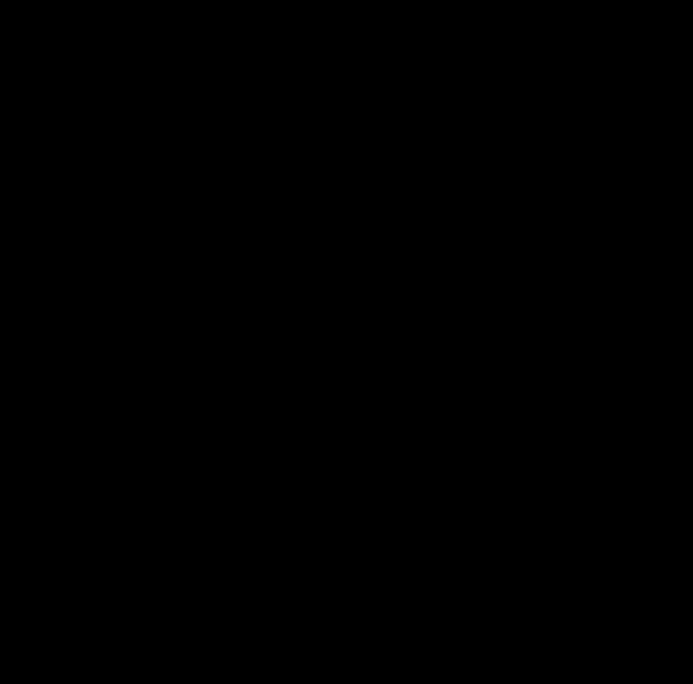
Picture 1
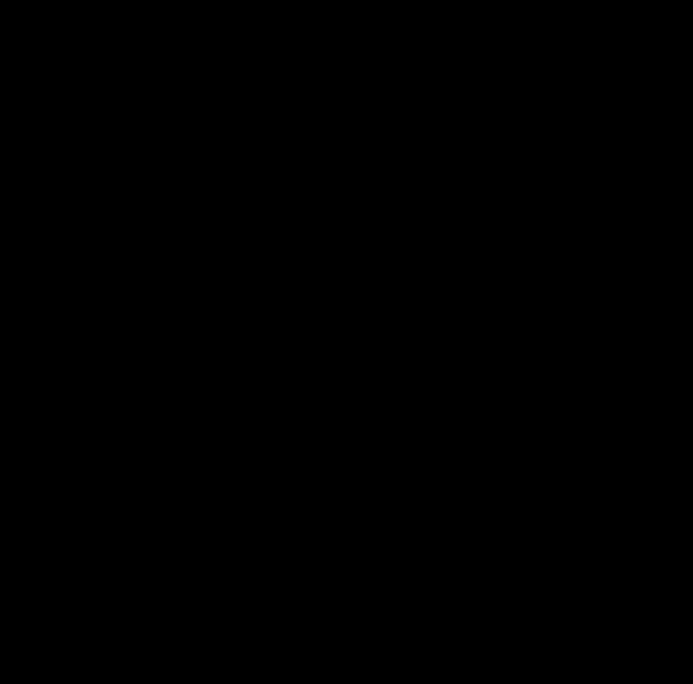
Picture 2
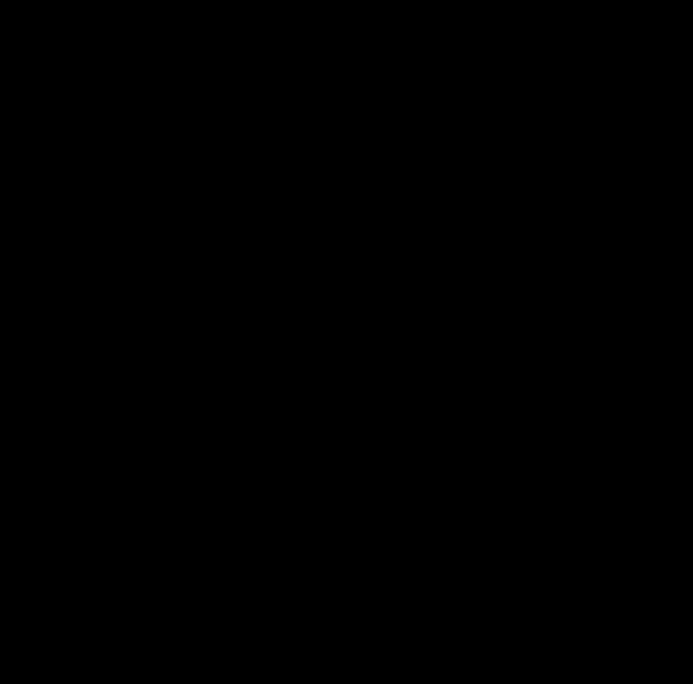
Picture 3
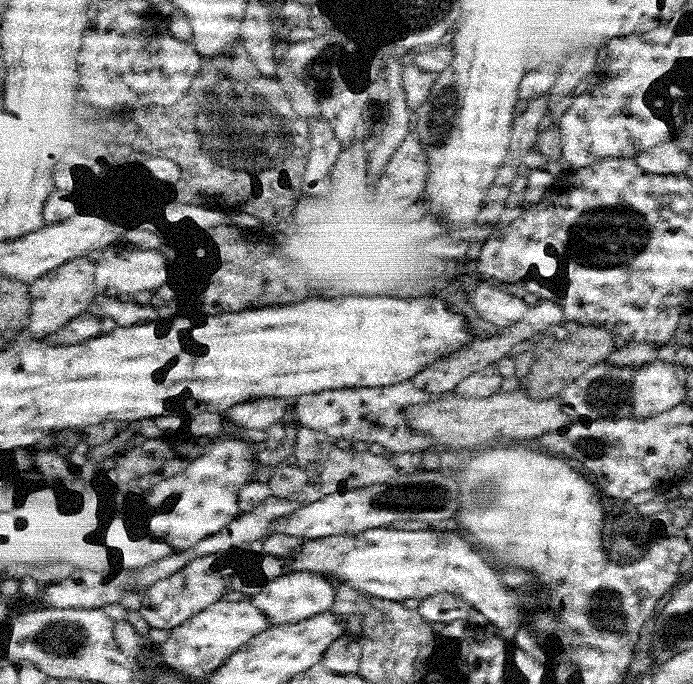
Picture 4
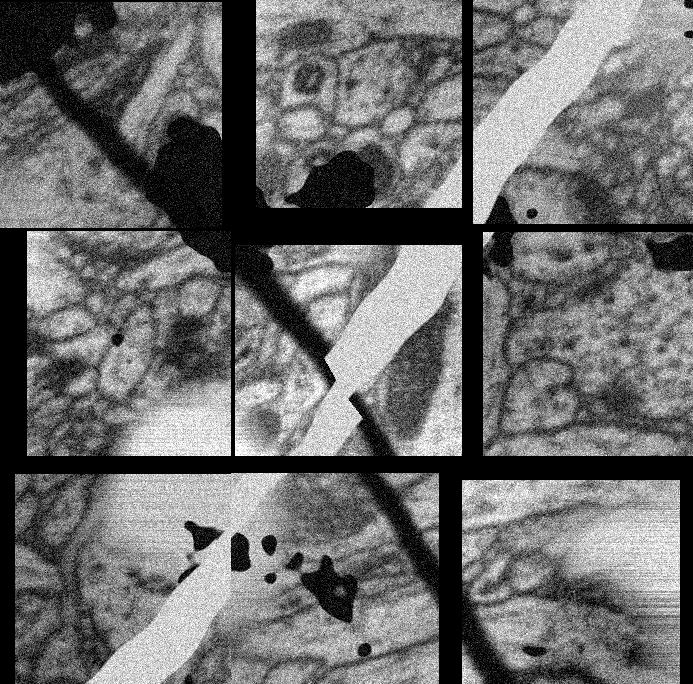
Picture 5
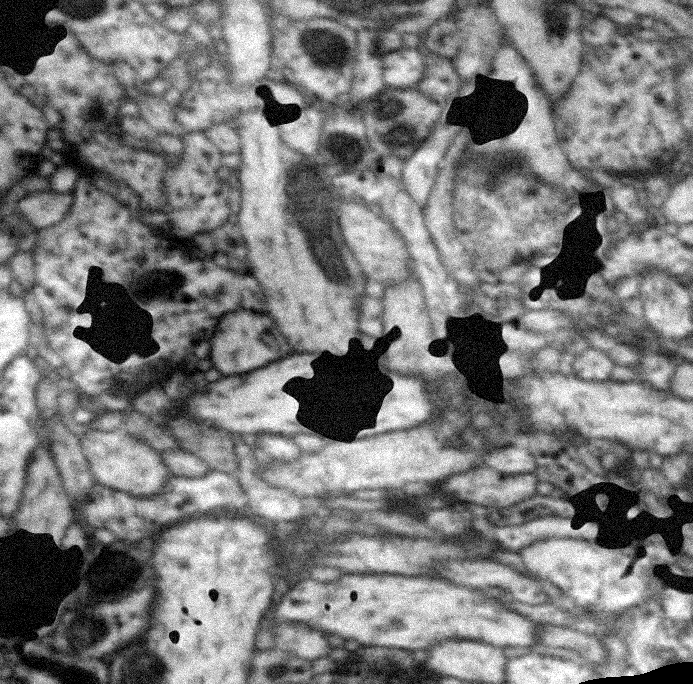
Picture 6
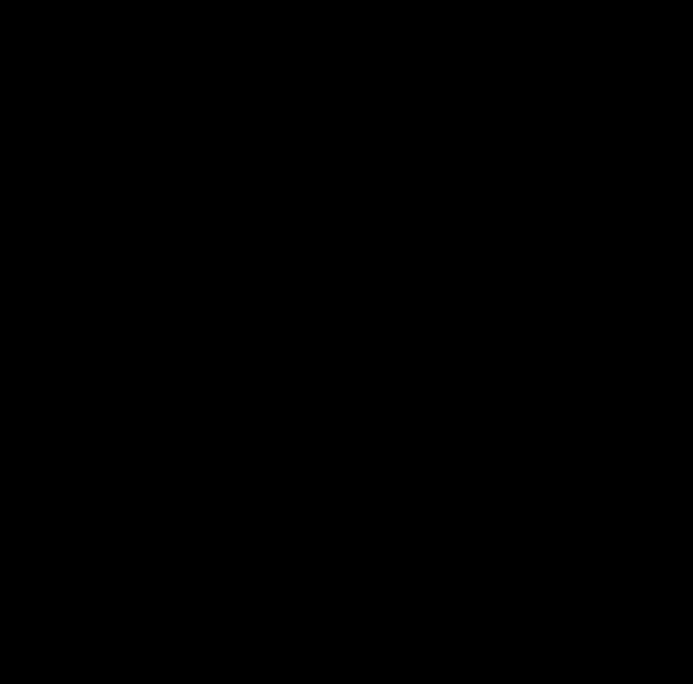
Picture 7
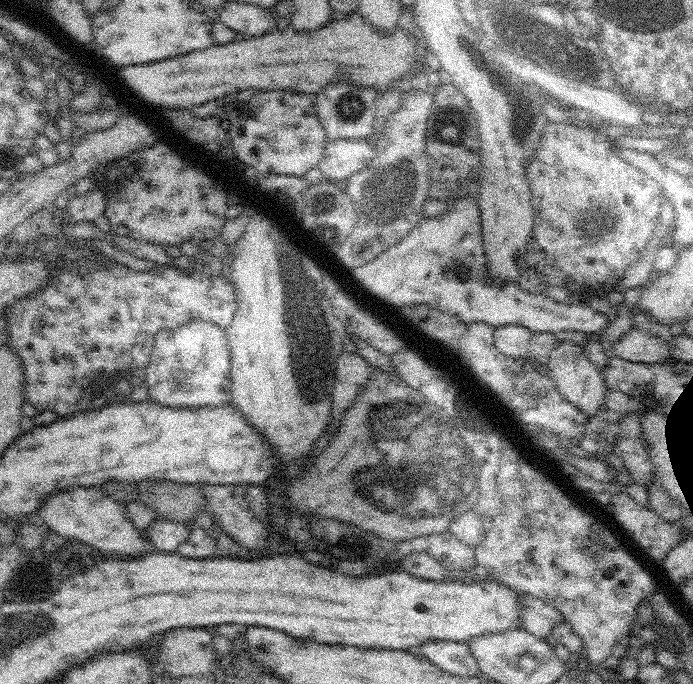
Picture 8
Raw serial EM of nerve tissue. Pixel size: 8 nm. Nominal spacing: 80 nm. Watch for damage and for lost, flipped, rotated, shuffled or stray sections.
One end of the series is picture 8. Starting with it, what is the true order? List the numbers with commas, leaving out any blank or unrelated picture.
8, 5, 6, 4

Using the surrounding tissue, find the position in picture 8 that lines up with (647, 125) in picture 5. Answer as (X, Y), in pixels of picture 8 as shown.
(69, 112)

